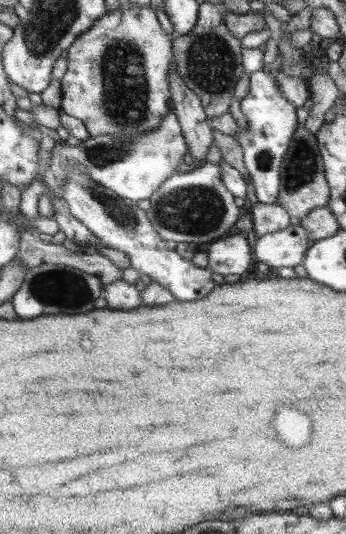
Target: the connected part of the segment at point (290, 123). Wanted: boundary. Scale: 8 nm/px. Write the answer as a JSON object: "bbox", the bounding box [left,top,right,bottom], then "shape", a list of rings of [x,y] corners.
{"bbox":[236,69,297,204],"shape":[[[262,69],[250,74],[249,93],[240,102],[243,115],[249,123],[248,129],[240,128],[236,139],[244,151],[244,166],[255,187],[260,203],[275,204],[281,194],[281,165],[297,130],[297,108],[281,94],[277,79]]]}

